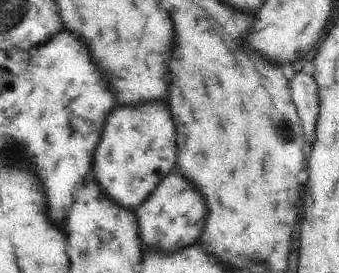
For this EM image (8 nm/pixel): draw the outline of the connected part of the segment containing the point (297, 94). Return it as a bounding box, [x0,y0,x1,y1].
[291,70,319,144]

